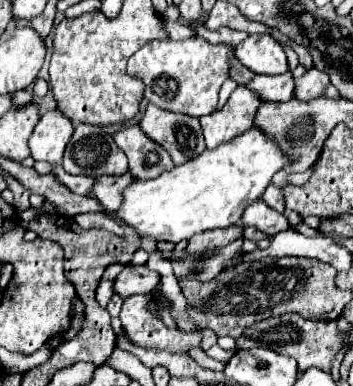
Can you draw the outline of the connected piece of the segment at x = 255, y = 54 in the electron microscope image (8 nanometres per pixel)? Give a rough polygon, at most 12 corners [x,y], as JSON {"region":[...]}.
{"region":[[268,33],[248,35],[238,61],[254,73],[288,71],[282,45]]}

